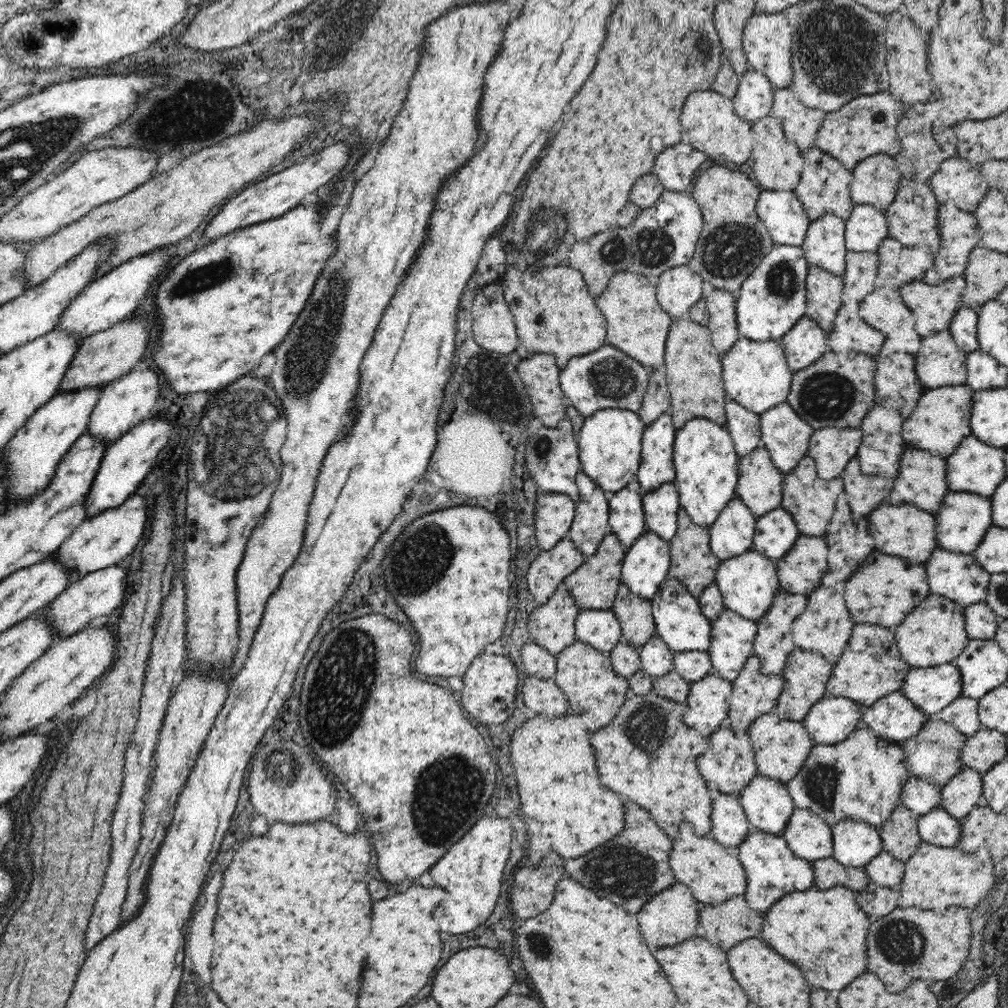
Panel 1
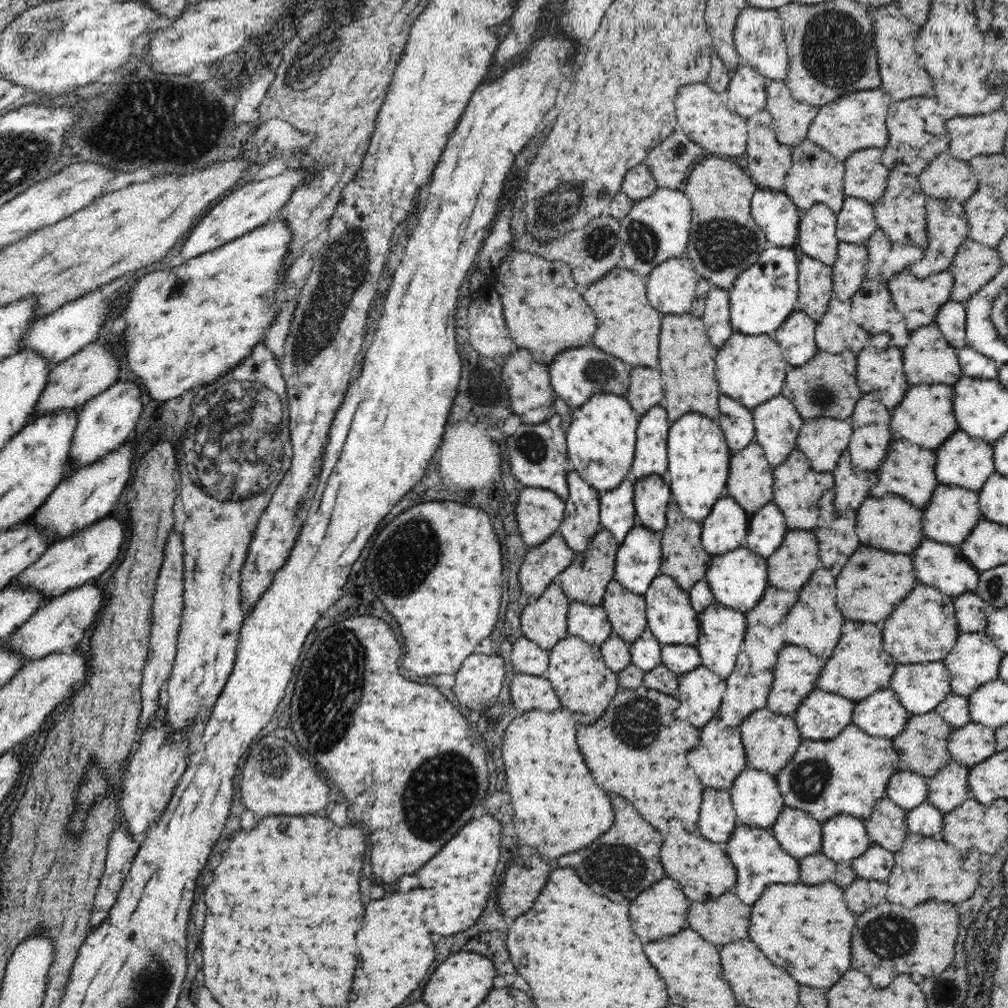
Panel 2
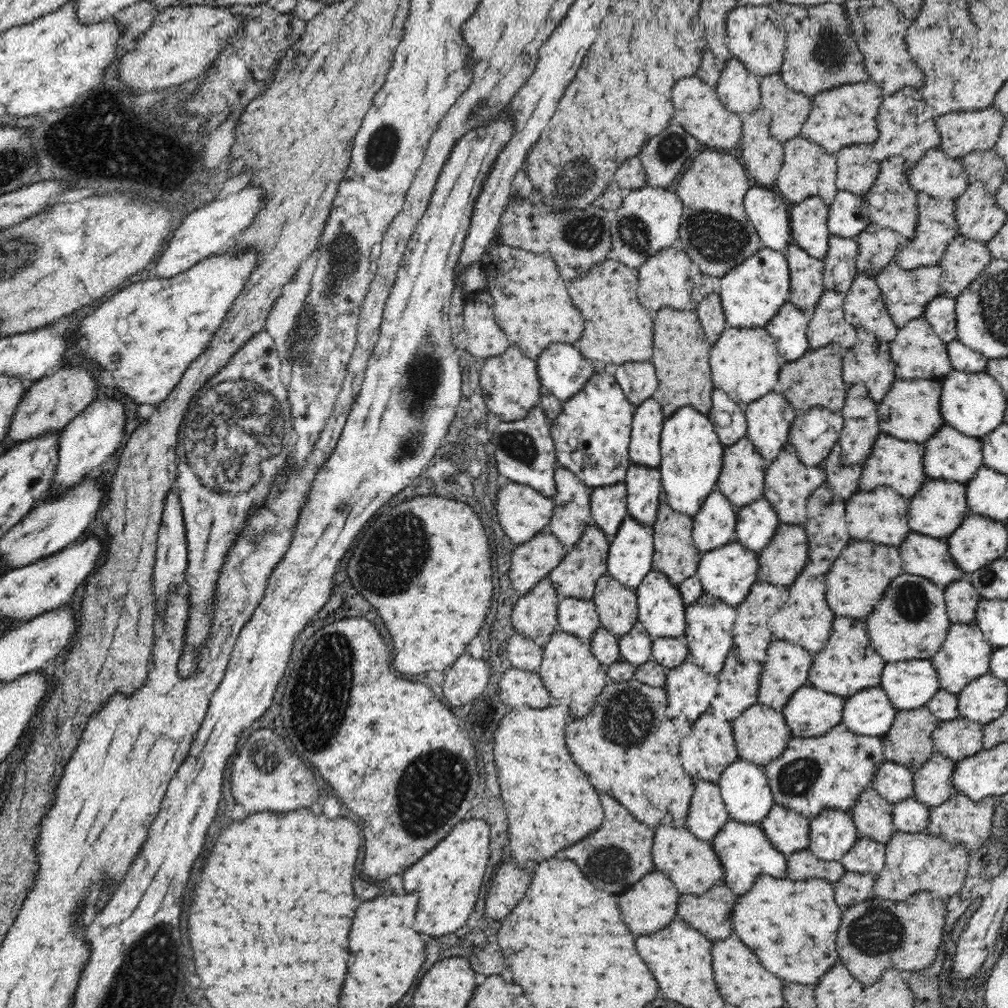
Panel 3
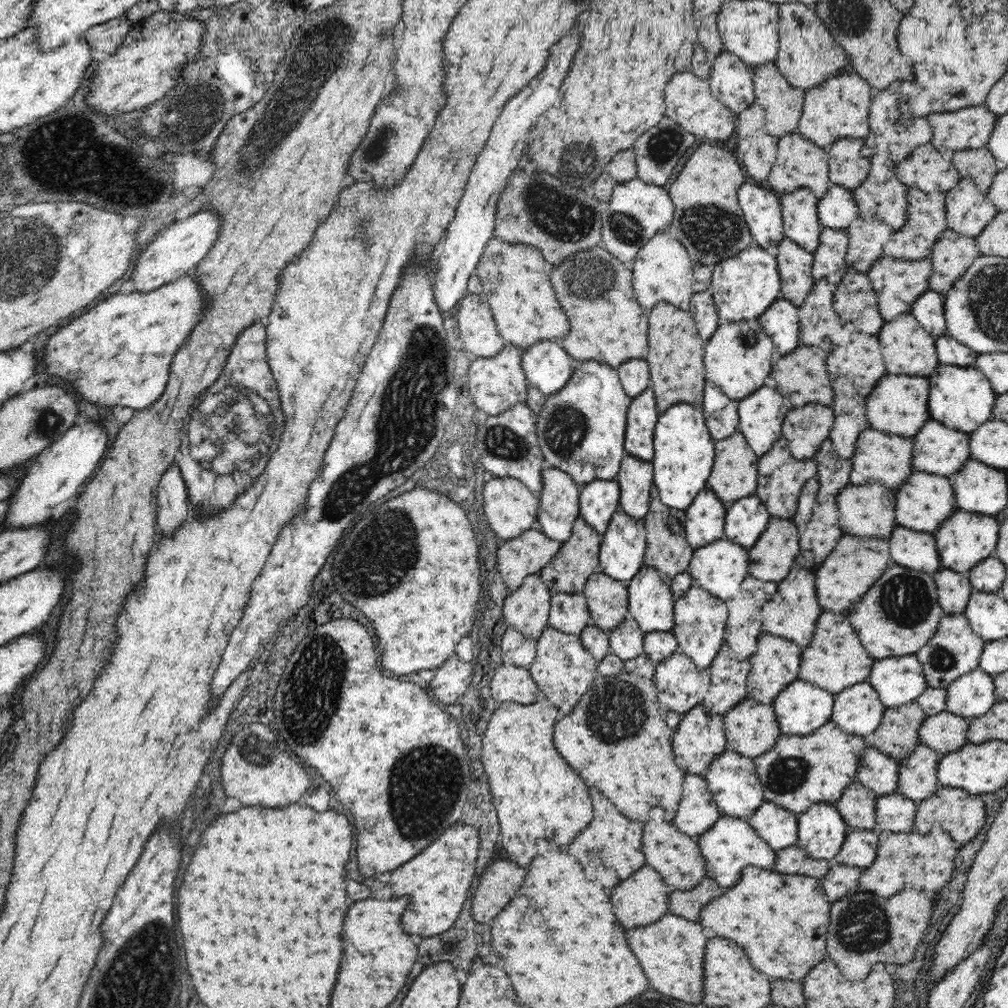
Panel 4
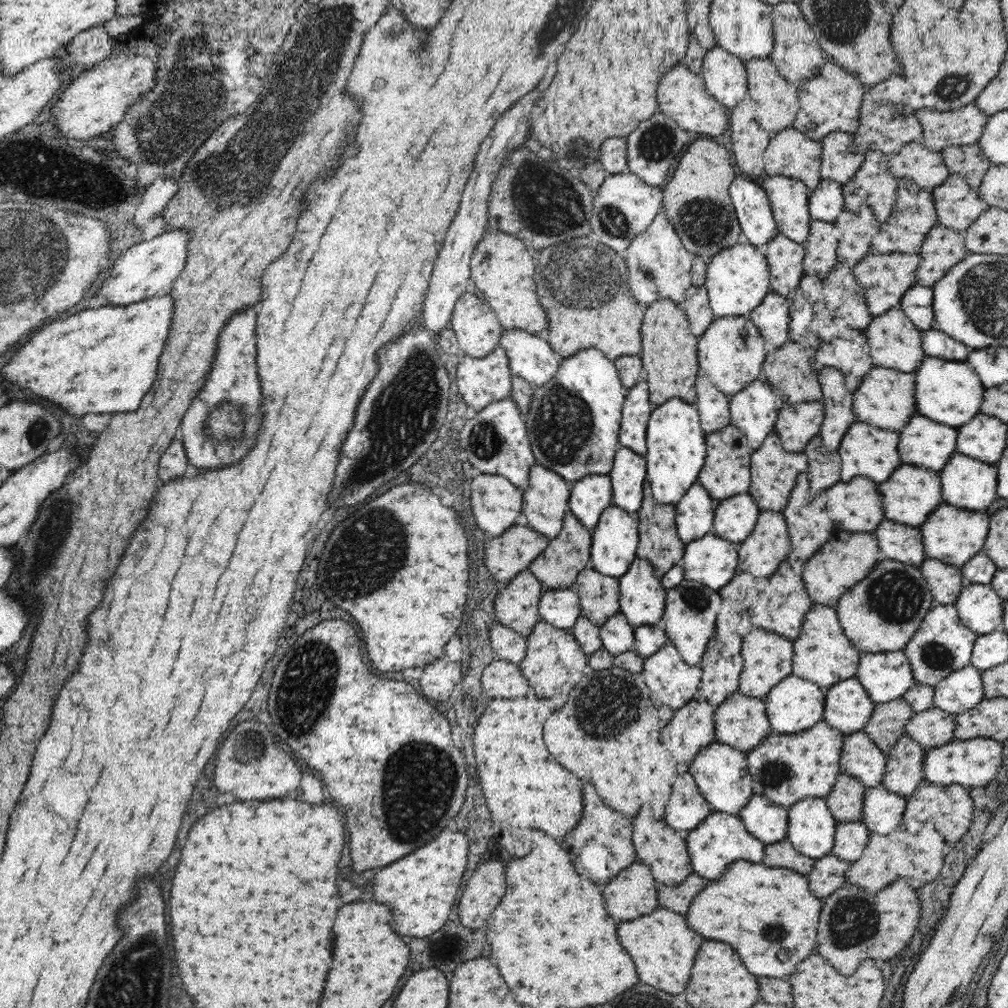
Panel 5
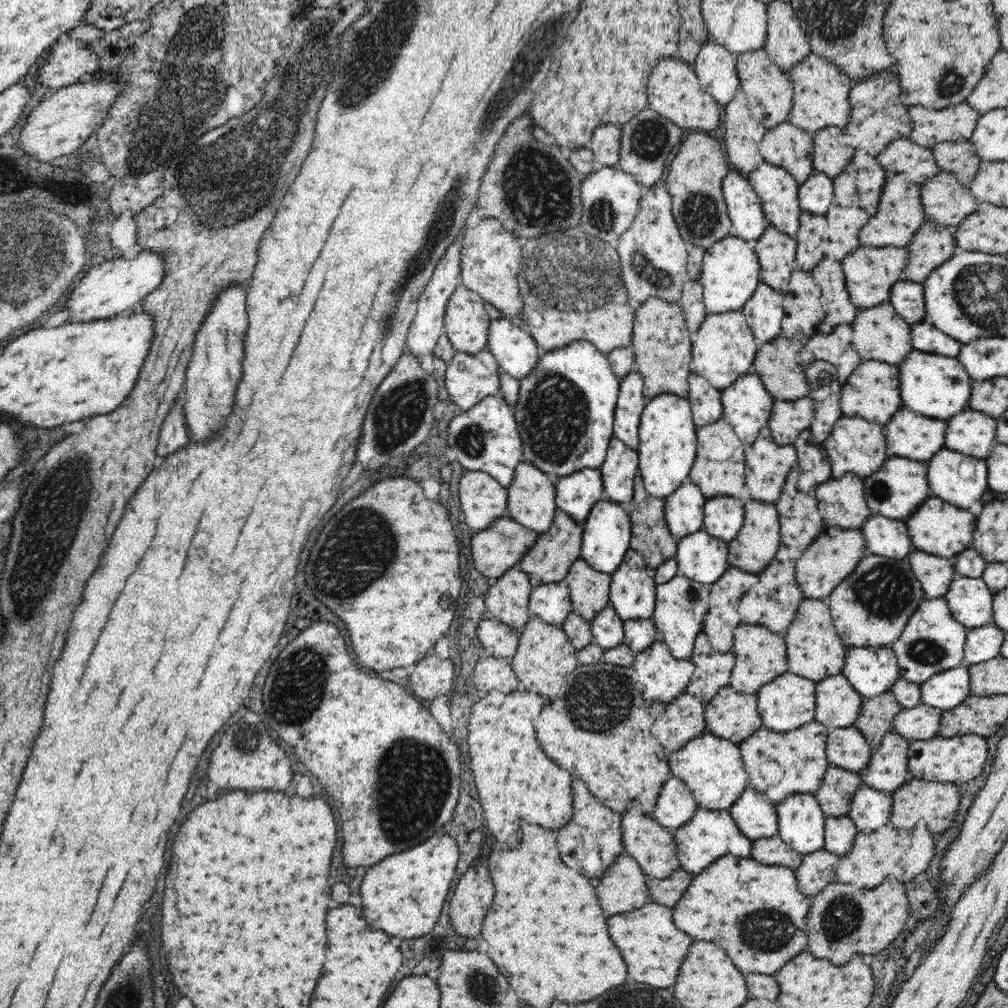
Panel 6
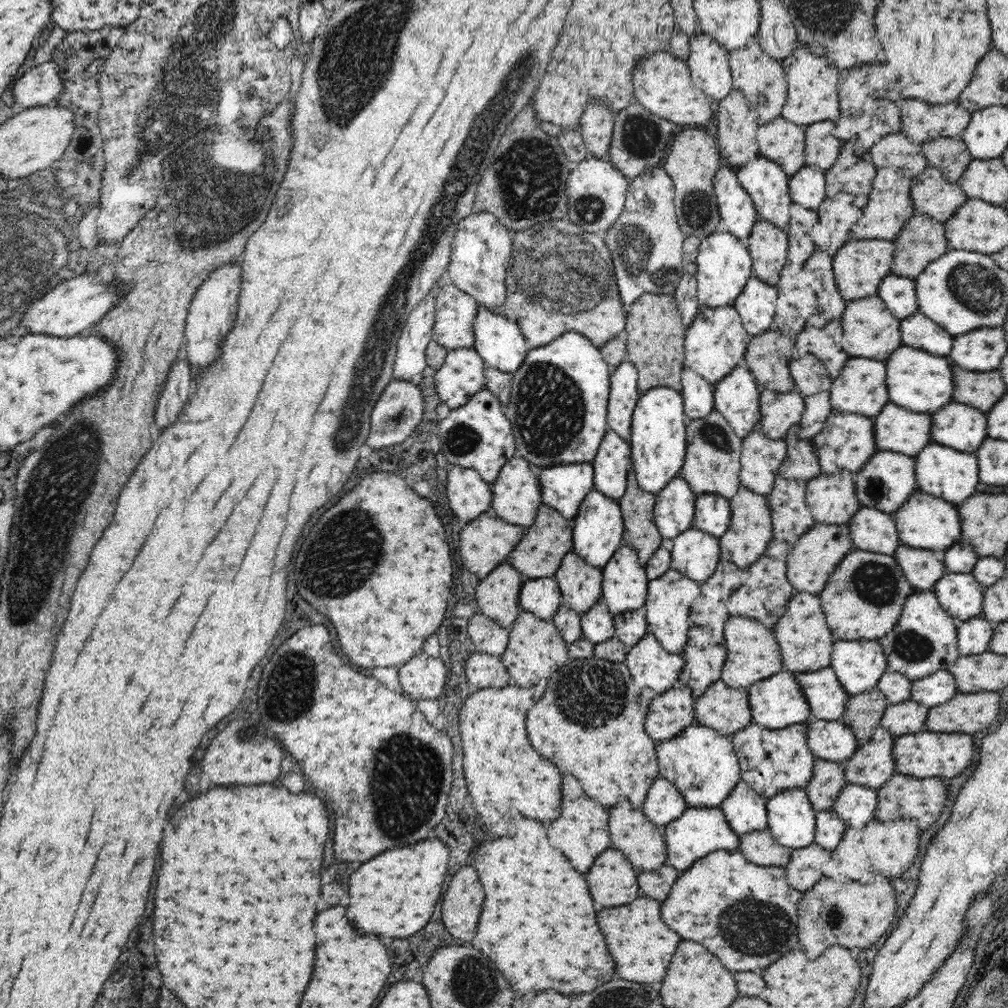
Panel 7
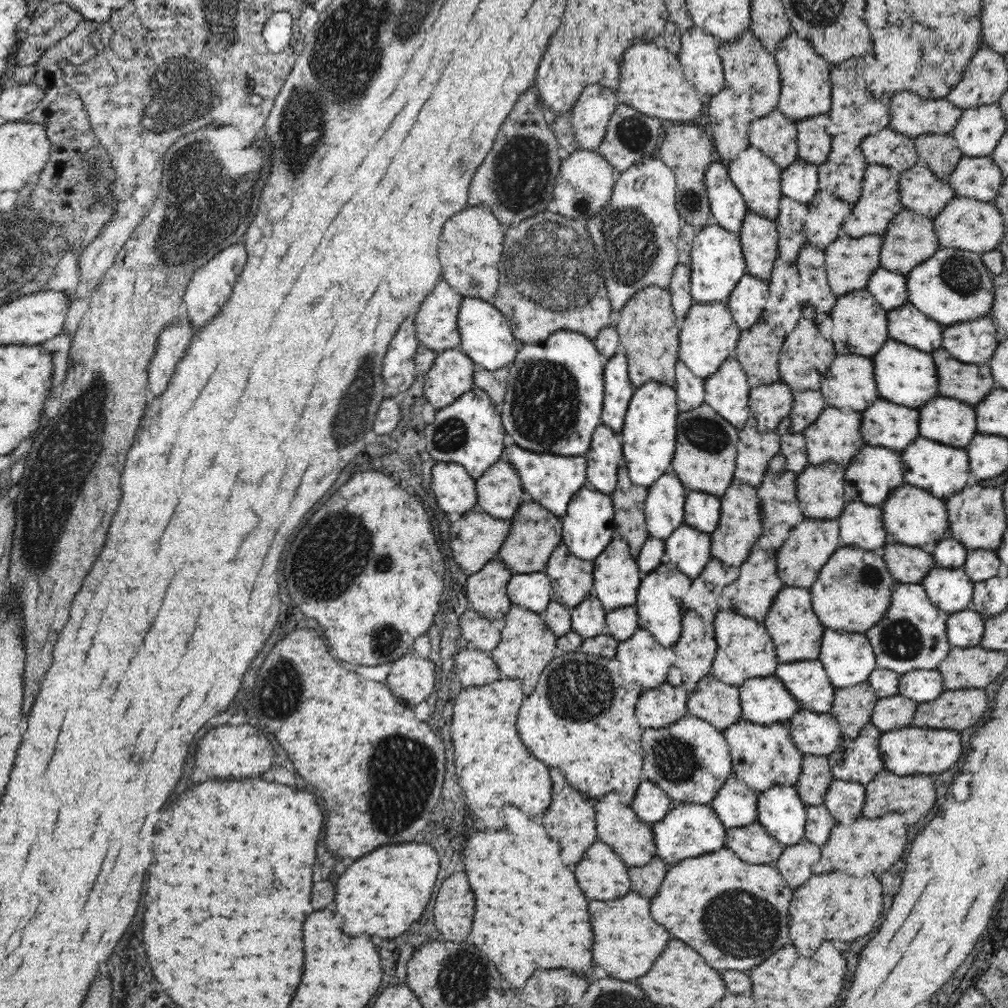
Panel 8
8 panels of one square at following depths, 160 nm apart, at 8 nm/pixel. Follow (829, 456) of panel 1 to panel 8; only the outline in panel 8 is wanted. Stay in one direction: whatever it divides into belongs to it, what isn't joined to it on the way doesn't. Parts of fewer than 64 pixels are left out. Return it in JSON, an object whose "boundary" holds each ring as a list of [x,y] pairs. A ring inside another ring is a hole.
{"boundary":[[[783,381],[760,385],[750,391],[751,416],[758,421],[760,432],[778,432],[781,420],[792,412],[795,402],[791,388]]]}

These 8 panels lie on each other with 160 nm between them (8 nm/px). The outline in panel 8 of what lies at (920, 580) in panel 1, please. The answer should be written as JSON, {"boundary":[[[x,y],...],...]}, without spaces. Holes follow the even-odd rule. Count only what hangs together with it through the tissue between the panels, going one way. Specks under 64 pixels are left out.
{"boundary":[[[804,519],[777,550],[777,573],[786,587],[809,589],[838,547],[842,547],[837,520]]]}

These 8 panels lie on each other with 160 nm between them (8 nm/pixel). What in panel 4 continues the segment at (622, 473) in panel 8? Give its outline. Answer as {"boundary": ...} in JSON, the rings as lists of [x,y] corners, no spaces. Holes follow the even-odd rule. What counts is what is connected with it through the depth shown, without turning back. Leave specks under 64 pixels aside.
{"boundary":[[[653,486],[650,491],[651,499],[648,514],[643,518],[645,523],[647,545],[643,564],[654,567],[661,574],[662,580],[670,582],[681,572],[689,570],[695,548],[688,542],[685,535],[685,511],[666,506],[660,498],[658,489]]]}

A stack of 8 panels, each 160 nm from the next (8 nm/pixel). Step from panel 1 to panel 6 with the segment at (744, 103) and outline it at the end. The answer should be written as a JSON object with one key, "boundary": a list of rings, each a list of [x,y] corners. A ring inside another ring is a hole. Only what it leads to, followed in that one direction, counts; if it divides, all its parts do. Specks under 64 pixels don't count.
{"boundary":[[[707,41],[701,44],[696,58],[695,73],[701,87],[720,104],[727,105],[734,97],[741,94],[736,63],[736,55],[718,43]]]}

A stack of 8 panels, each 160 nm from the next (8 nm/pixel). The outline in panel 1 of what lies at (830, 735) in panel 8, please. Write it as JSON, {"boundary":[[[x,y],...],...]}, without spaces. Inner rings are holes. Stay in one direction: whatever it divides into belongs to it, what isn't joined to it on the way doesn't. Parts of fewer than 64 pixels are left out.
{"boundary":[[[910,776],[901,792],[901,804],[921,816],[941,808],[941,786]]]}

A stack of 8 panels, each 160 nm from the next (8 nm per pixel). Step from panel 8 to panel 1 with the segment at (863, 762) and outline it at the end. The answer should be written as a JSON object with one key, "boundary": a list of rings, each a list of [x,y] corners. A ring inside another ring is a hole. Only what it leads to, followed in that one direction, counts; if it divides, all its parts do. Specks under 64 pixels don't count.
{"boundary":[[[964,768],[956,773],[956,776],[941,787],[941,807],[947,810],[952,816],[962,820],[967,817],[971,810],[983,802],[983,774],[972,768]]]}

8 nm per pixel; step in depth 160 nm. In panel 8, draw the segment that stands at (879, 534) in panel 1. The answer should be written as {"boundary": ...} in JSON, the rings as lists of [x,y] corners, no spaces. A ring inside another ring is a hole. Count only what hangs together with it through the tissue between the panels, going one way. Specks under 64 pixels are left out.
{"boundary":[[[836,463],[812,465],[797,478],[797,499],[808,519],[838,520],[849,499],[845,496],[846,469]]]}

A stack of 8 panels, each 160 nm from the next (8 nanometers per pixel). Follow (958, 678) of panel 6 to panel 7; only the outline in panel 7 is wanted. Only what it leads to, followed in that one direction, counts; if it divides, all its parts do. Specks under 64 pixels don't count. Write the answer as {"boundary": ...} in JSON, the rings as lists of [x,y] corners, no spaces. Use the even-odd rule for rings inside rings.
{"boundary":[[[936,671],[930,676],[911,681],[912,700],[929,709],[947,704],[959,693],[958,684],[950,671]]]}

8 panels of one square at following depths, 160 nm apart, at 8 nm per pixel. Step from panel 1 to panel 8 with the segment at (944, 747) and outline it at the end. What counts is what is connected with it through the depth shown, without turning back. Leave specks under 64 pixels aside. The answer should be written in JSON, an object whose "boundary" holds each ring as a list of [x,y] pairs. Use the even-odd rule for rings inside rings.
{"boundary":[[[868,681],[857,686],[836,689],[831,715],[840,724],[844,738],[855,739],[871,716],[880,698],[874,693]]]}

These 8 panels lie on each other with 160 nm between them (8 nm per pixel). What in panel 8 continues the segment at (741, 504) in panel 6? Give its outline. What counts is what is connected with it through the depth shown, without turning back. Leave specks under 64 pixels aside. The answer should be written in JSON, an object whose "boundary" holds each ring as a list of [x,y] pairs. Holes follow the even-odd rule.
{"boundary":[[[691,491],[684,503],[684,524],[710,534],[720,520],[721,500],[714,495]]]}

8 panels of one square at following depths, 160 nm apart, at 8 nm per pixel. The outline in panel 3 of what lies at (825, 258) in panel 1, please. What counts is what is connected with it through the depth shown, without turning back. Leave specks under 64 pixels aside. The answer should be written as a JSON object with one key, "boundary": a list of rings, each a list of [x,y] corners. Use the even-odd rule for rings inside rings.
{"boundary":[[[818,196],[805,198],[790,207],[791,238],[793,244],[804,249],[810,256],[823,260],[828,254],[830,231],[828,228],[829,206]]]}

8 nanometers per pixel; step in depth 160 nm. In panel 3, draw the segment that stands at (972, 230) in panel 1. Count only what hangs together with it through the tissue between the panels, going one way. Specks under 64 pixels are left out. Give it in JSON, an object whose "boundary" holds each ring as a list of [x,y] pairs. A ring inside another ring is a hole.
{"boundary":[[[918,192],[917,199],[920,216],[915,235],[904,246],[899,248],[894,260],[907,271],[938,265],[943,259],[946,247],[950,244],[950,241],[959,234],[955,199],[930,196],[925,192]]]}

